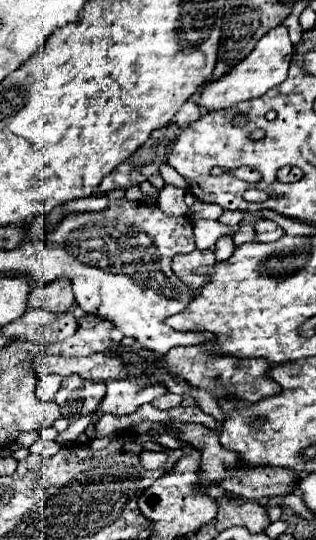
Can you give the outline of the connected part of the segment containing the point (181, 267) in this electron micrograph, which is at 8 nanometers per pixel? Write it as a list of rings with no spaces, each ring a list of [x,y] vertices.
[[[194,250],[194,252],[188,252],[188,254],[176,254],[174,260],[172,260],[172,272],[192,290],[198,290],[200,286],[204,286],[204,276],[198,276],[194,274],[196,268],[200,266],[208,266],[208,264],[214,264],[216,258],[214,258],[214,252],[212,250]]]

